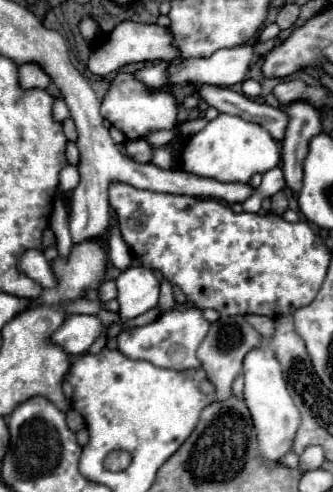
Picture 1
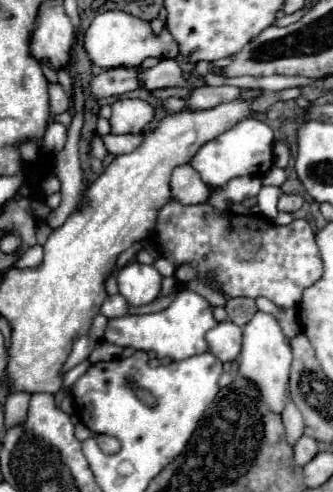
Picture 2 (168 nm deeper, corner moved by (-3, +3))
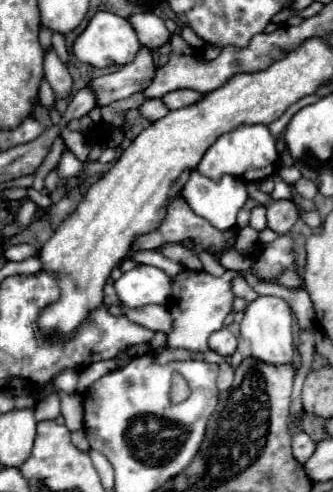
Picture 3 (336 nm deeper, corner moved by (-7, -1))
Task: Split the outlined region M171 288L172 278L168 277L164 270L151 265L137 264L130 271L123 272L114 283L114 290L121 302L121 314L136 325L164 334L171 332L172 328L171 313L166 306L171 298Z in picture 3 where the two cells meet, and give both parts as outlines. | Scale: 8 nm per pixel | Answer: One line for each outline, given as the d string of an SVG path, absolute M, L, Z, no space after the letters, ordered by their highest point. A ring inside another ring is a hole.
M139 265L122 273L114 290L121 305L139 309L146 305L166 305L171 298L172 278L164 270L151 265Z
M121 305L121 311L126 319L136 323L136 325L154 332L163 332L164 334L171 332L171 313L166 305L146 305L139 309Z

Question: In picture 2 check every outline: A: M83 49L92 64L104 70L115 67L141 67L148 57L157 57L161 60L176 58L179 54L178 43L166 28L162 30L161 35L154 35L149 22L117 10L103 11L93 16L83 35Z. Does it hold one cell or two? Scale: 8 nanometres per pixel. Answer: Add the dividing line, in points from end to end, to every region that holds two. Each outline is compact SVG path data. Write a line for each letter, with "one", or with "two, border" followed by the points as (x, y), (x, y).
A: one

